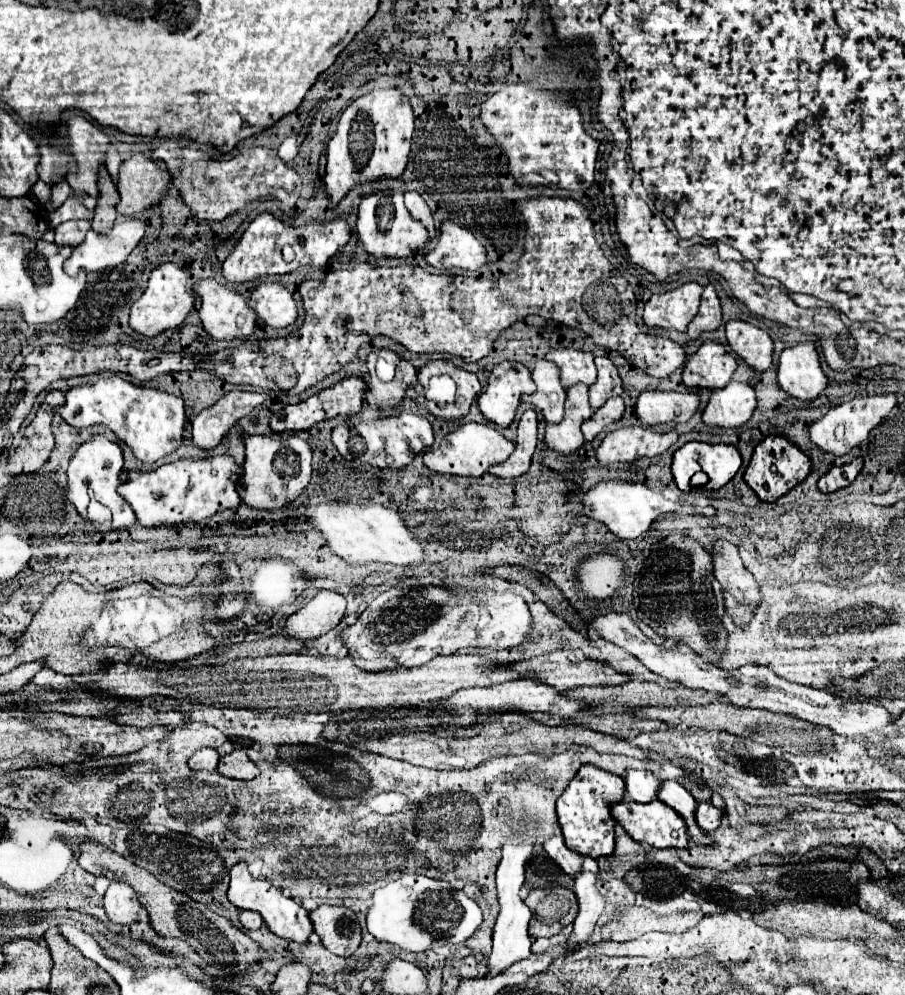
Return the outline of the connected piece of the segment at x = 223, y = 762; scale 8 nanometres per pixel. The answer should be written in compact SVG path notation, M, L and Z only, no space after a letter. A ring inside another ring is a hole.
M240 748L240 750L234 750L232 754L220 758L220 764L218 764L218 772L222 776L228 776L228 778L236 778L236 780L252 780L260 774L258 766L246 756L246 752Z

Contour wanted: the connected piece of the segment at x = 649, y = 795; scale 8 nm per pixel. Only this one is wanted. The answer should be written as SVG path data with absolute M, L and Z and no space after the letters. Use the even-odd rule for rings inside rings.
M628 770L626 778L626 790L634 802L648 804L658 798L658 790L662 786L662 780L646 770Z

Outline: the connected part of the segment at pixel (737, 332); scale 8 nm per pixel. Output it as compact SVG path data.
M732 320L726 324L726 338L730 348L756 372L766 372L772 366L772 340L770 336L742 320Z

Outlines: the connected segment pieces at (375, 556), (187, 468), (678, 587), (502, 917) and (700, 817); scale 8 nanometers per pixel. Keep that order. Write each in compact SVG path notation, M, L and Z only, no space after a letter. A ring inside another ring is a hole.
M328 502L328 504L320 504L314 508L314 528L318 528L324 538L328 540L328 546L350 564L367 564L371 562L382 562L382 564L396 564L402 568L414 568L426 562L426 554L424 554L424 546L420 544L420 540L416 536L412 536L412 532L408 530L408 526L404 524L404 520L400 518L398 512L384 508L380 504L336 504L336 502Z
M214 456L206 460L188 458L164 464L152 472L128 472L128 480L118 486L118 492L132 506L142 528L198 524L216 512L238 508L242 504L236 490L238 480L232 480L232 476L240 474L242 468L230 456Z
M680 532L664 538L658 548L660 550L648 558L650 566L634 578L634 606L640 620L664 640L672 638L676 644L686 644L696 654L702 654L704 662L718 666L718 660L726 650L728 632L722 622L724 596L722 586L712 572L712 556L698 542Z
M524 822L524 832L520 836L512 836L510 842L504 844L502 848L502 862L498 866L496 872L496 888L498 888L498 904L500 904L500 912L498 918L494 922L494 948L492 948L492 956L490 956L490 974L498 974L506 968L510 968L514 962L528 958L532 940L528 936L528 922L532 918L532 912L528 910L528 906L522 902L520 898L520 888L524 884L524 866L528 856L532 854L532 834L536 832L534 824L526 824Z
M704 802L704 804L698 806L696 822L698 822L698 826L702 826L702 830L712 832L712 830L716 830L716 828L720 826L720 818L722 818L722 814L724 814L722 808L716 808L716 806Z

